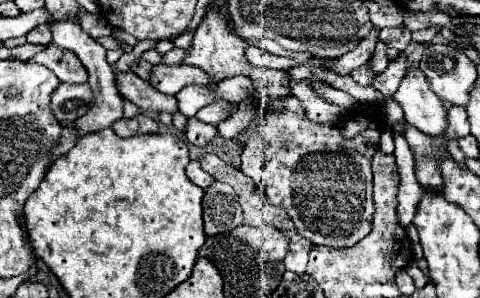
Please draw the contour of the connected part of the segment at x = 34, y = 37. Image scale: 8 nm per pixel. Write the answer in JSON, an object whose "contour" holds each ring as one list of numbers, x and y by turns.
{"contour":[[45,24,33,28,33,30,27,34,27,42,29,42,29,44,43,44,43,46,47,46,47,44,51,42,51,32,49,32,49,28,47,28]]}

